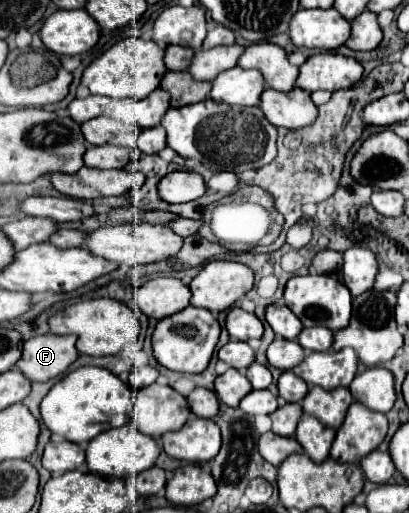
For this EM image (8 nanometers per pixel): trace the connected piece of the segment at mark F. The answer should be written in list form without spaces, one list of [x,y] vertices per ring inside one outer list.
[[[44,334],[24,342],[22,358],[16,362],[18,370],[32,382],[46,382],[60,376],[78,358],[76,336]]]

